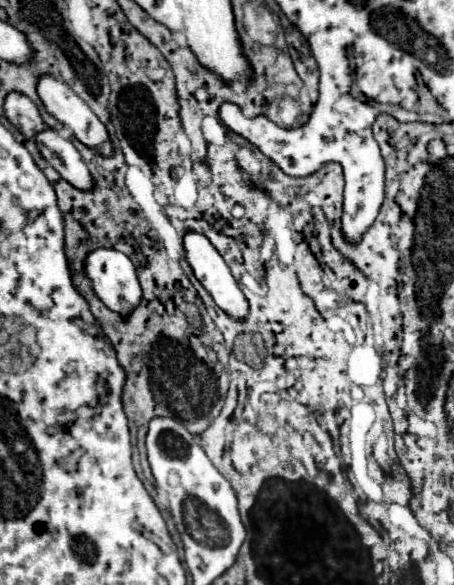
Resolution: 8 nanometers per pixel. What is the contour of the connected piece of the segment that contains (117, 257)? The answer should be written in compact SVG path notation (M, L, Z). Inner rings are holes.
M95 249L93 253L89 253L87 263L85 263L85 273L89 275L89 279L93 281L93 289L97 293L97 297L115 313L119 315L129 315L141 301L143 291L141 285L137 281L137 273L135 273L135 265L131 263L131 259L115 249Z

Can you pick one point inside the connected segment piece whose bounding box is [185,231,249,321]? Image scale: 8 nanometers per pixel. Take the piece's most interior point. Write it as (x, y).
(208, 266)

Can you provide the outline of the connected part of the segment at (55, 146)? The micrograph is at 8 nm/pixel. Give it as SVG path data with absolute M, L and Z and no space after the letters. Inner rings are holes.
M45 129L35 137L37 149L59 175L81 191L93 189L93 177L75 145L53 129Z

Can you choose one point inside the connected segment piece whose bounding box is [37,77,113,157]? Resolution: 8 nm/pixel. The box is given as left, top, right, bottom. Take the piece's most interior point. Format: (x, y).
(63, 103)

